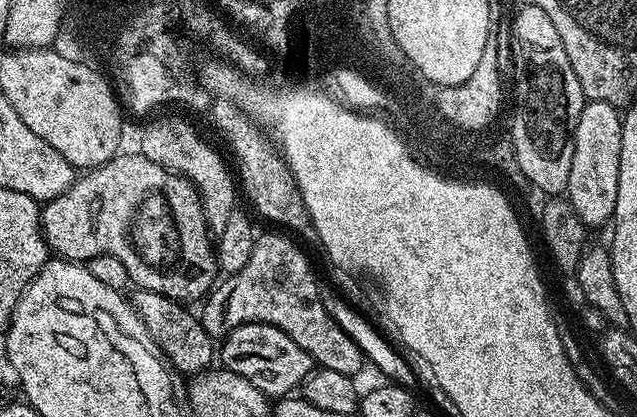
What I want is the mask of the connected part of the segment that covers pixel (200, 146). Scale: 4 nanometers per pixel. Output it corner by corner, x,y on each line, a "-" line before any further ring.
155,117
150,127
142,134
140,153
148,160
163,166
165,170
172,170
176,174
188,179
198,189
202,198
202,207
207,226
220,231
228,224
228,218
236,209
234,190
236,194
236,178
226,167
226,162
205,142
198,138
198,134
182,118

